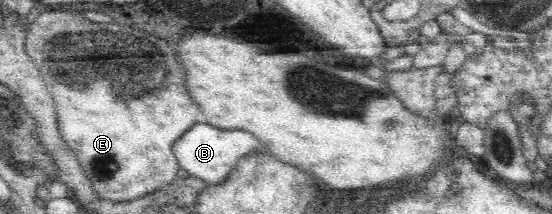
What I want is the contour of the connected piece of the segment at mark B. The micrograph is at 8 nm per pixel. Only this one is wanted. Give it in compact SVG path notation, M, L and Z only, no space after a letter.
M207 121L193 123L187 131L183 131L183 135L171 147L181 169L211 185L221 183L240 158L256 152L267 152L265 145L253 134L241 129L219 129L209 125Z

